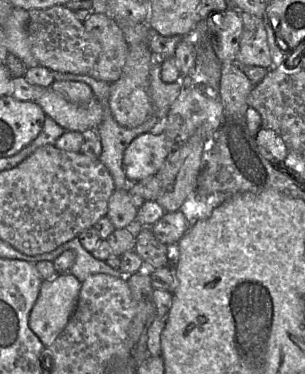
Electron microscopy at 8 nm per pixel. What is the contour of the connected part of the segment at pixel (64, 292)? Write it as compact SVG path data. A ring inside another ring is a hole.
M70 273L44 280L30 312L29 328L47 347L66 327L79 298L81 282Z

